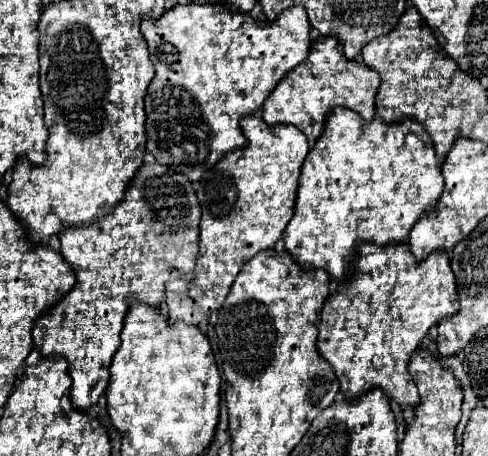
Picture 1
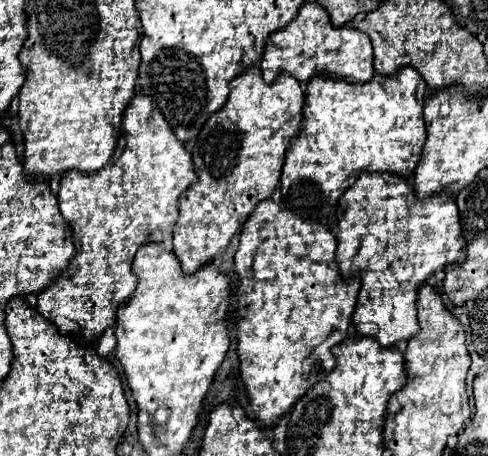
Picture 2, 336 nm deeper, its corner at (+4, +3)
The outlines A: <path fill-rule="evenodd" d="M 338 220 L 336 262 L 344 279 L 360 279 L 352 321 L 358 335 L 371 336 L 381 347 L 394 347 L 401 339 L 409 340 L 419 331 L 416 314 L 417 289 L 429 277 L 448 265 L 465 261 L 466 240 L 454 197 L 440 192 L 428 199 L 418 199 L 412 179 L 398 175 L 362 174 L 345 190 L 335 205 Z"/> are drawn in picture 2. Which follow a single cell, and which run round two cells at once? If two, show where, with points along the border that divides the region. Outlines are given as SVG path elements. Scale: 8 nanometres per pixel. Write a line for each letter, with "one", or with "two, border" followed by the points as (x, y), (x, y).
A: one

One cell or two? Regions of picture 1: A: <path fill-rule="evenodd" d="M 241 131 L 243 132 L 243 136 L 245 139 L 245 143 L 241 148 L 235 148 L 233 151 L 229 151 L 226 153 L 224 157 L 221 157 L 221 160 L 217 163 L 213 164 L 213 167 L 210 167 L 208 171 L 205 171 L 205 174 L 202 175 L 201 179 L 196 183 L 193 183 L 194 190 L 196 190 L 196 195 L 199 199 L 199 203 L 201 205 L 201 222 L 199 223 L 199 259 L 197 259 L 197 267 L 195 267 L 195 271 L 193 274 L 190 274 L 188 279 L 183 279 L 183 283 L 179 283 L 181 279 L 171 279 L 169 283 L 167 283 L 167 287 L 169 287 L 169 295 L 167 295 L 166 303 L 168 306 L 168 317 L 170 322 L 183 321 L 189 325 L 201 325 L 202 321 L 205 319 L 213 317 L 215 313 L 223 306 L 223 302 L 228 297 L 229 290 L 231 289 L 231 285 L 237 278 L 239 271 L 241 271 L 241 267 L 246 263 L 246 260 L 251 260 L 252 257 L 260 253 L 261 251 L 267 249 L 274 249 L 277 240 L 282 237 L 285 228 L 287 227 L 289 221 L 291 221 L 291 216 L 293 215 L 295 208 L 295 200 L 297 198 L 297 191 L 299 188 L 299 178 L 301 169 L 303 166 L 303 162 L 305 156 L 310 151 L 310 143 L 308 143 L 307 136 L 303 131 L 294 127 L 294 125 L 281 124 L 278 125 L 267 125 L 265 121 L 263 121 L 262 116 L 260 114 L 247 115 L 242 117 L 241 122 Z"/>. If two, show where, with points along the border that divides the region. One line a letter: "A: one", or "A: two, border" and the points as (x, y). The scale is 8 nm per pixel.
A: one

